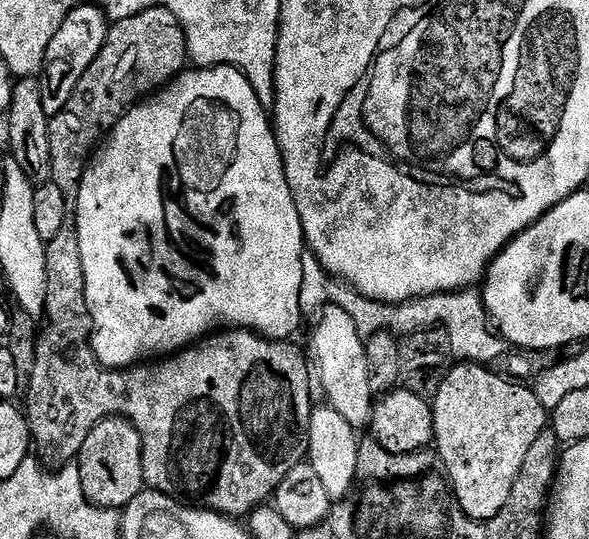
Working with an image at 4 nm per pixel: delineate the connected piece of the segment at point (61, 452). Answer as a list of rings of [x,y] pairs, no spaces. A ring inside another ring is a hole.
[[[69,220],[69,221],[67,221],[67,223],[66,223],[66,224],[65,224],[65,228],[61,228],[61,232],[57,232],[57,236],[53,236],[53,240],[52,240],[52,241],[51,241],[51,242],[48,242],[48,243],[47,243],[47,299],[46,299],[46,300],[45,300],[45,322],[48,322],[48,326],[47,326],[47,327],[45,327],[45,328],[44,328],[44,330],[43,330],[43,327],[42,327],[42,329],[40,329],[40,330],[39,330],[39,331],[38,331],[38,334],[37,334],[37,341],[36,341],[36,344],[35,344],[35,347],[36,347],[36,348],[37,348],[37,356],[36,356],[36,357],[35,357],[35,363],[34,363],[34,364],[33,364],[33,376],[32,376],[32,377],[31,377],[31,383],[30,383],[30,384],[29,384],[29,388],[28,388],[28,389],[27,389],[27,391],[26,391],[26,392],[25,392],[25,398],[27,398],[27,406],[26,406],[26,405],[25,405],[25,413],[26,413],[26,415],[27,415],[27,423],[28,423],[28,424],[30,424],[30,426],[31,426],[31,436],[32,436],[32,439],[33,439],[33,446],[34,446],[34,449],[35,449],[35,450],[36,450],[36,451],[37,451],[37,454],[38,454],[38,450],[39,450],[39,454],[40,454],[40,455],[39,455],[39,454],[38,454],[38,457],[39,457],[39,458],[40,458],[40,459],[41,459],[41,461],[42,461],[42,463],[43,463],[43,465],[44,465],[44,467],[47,467],[47,468],[58,468],[58,467],[60,467],[60,466],[66,466],[66,465],[68,465],[68,464],[71,464],[71,463],[74,463],[74,462],[75,462],[75,461],[76,461],[76,459],[78,459],[78,456],[79,456],[79,453],[80,453],[80,452],[81,452],[81,448],[82,448],[82,447],[83,447],[83,445],[84,445],[84,444],[85,444],[85,440],[86,440],[86,439],[87,439],[87,437],[88,437],[88,436],[89,436],[89,432],[93,432],[93,428],[94,428],[94,427],[95,427],[95,425],[97,425],[97,424],[98,424],[98,422],[103,422],[103,421],[104,421],[104,420],[106,420],[106,418],[114,418],[114,417],[116,417],[116,416],[118,416],[118,417],[120,417],[120,418],[122,418],[122,419],[124,419],[124,420],[129,420],[129,421],[130,421],[130,423],[131,423],[131,425],[132,425],[132,426],[134,426],[134,427],[135,427],[135,430],[136,430],[136,432],[137,432],[137,433],[138,433],[138,434],[139,434],[139,435],[140,435],[140,436],[141,436],[141,440],[142,440],[142,441],[143,441],[143,480],[144,480],[144,483],[146,483],[146,485],[147,485],[147,486],[148,486],[148,487],[150,487],[150,489],[152,489],[152,490],[159,490],[159,491],[160,491],[160,492],[162,492],[162,493],[163,493],[163,494],[169,494],[169,495],[172,495],[172,496],[174,496],[174,497],[175,497],[175,498],[176,498],[176,499],[179,499],[179,500],[186,500],[186,501],[187,501],[187,502],[188,502],[188,503],[191,503],[191,504],[202,504],[202,505],[203,505],[203,506],[204,506],[204,507],[206,507],[206,509],[209,509],[209,510],[215,510],[215,511],[216,511],[216,512],[217,512],[217,513],[218,513],[218,514],[226,514],[226,515],[227,515],[227,517],[228,517],[228,518],[230,518],[230,519],[232,519],[232,520],[239,520],[239,519],[242,519],[242,517],[241,517],[241,516],[242,516],[242,514],[243,514],[243,517],[244,517],[244,516],[247,516],[247,515],[250,515],[250,513],[251,513],[251,511],[252,511],[252,510],[255,510],[255,509],[256,509],[256,507],[258,507],[258,506],[262,506],[262,505],[264,505],[264,503],[266,503],[266,502],[267,502],[267,501],[268,501],[268,499],[270,499],[270,498],[271,498],[271,497],[272,497],[272,495],[274,495],[274,493],[275,493],[275,490],[276,490],[276,489],[277,489],[277,487],[278,487],[278,486],[279,486],[279,485],[280,485],[280,484],[281,484],[281,480],[285,480],[285,476],[289,476],[289,472],[290,472],[290,471],[291,471],[291,470],[292,470],[292,469],[293,469],[293,468],[294,468],[294,467],[295,467],[295,466],[296,466],[296,464],[297,464],[297,463],[299,463],[299,462],[301,462],[301,461],[304,461],[304,459],[306,459],[306,458],[307,458],[307,429],[308,429],[308,428],[309,428],[309,424],[310,424],[310,423],[311,423],[311,412],[312,412],[312,409],[313,409],[313,403],[311,403],[311,382],[312,382],[312,386],[313,386],[313,374],[312,374],[312,371],[311,371],[311,370],[310,370],[310,369],[309,369],[309,362],[308,362],[308,359],[307,359],[307,358],[306,358],[306,357],[305,357],[305,354],[304,354],[304,358],[305,358],[305,359],[303,359],[303,354],[302,354],[302,352],[301,352],[301,351],[299,351],[299,350],[298,350],[298,348],[297,348],[297,347],[295,347],[295,346],[291,346],[291,345],[295,345],[295,344],[292,344],[292,343],[291,343],[291,342],[290,342],[290,341],[287,341],[287,340],[272,340],[272,339],[270,339],[270,338],[260,338],[260,337],[259,337],[259,335],[258,335],[258,334],[256,334],[256,333],[254,333],[254,332],[252,332],[252,331],[249,331],[249,330],[227,330],[227,331],[226,331],[226,332],[216,332],[216,333],[214,333],[214,334],[212,334],[212,335],[210,335],[210,336],[207,336],[207,337],[204,337],[204,338],[203,338],[203,339],[202,339],[202,341],[200,341],[200,342],[199,342],[199,343],[198,343],[198,344],[196,344],[196,345],[194,345],[194,346],[189,346],[189,347],[187,347],[187,349],[186,349],[186,350],[184,350],[184,351],[182,351],[182,352],[180,352],[180,353],[177,353],[177,354],[172,354],[172,355],[170,355],[170,356],[167,356],[167,357],[164,357],[164,358],[163,358],[163,359],[162,359],[162,360],[159,360],[159,361],[156,361],[156,362],[155,362],[155,363],[154,363],[154,364],[140,364],[140,365],[137,365],[137,366],[133,366],[133,367],[130,367],[130,368],[128,368],[128,369],[126,369],[126,370],[121,370],[121,371],[118,371],[118,372],[116,372],[116,371],[114,371],[114,370],[108,370],[108,369],[106,369],[106,368],[105,368],[105,367],[103,367],[103,365],[102,365],[102,364],[100,364],[100,362],[99,362],[99,361],[97,361],[97,359],[96,359],[96,358],[95,358],[95,354],[94,354],[94,353],[93,353],[93,352],[92,352],[92,351],[91,351],[91,315],[90,315],[90,314],[88,314],[88,312],[87,312],[87,297],[86,297],[86,296],[85,296],[85,292],[84,292],[84,291],[83,291],[83,265],[82,265],[82,264],[81,264],[81,244],[80,244],[80,243],[79,243],[79,234],[78,234],[78,232],[76,232],[76,230],[75,230],[75,223],[74,223],[74,221],[71,221],[71,220]]]

